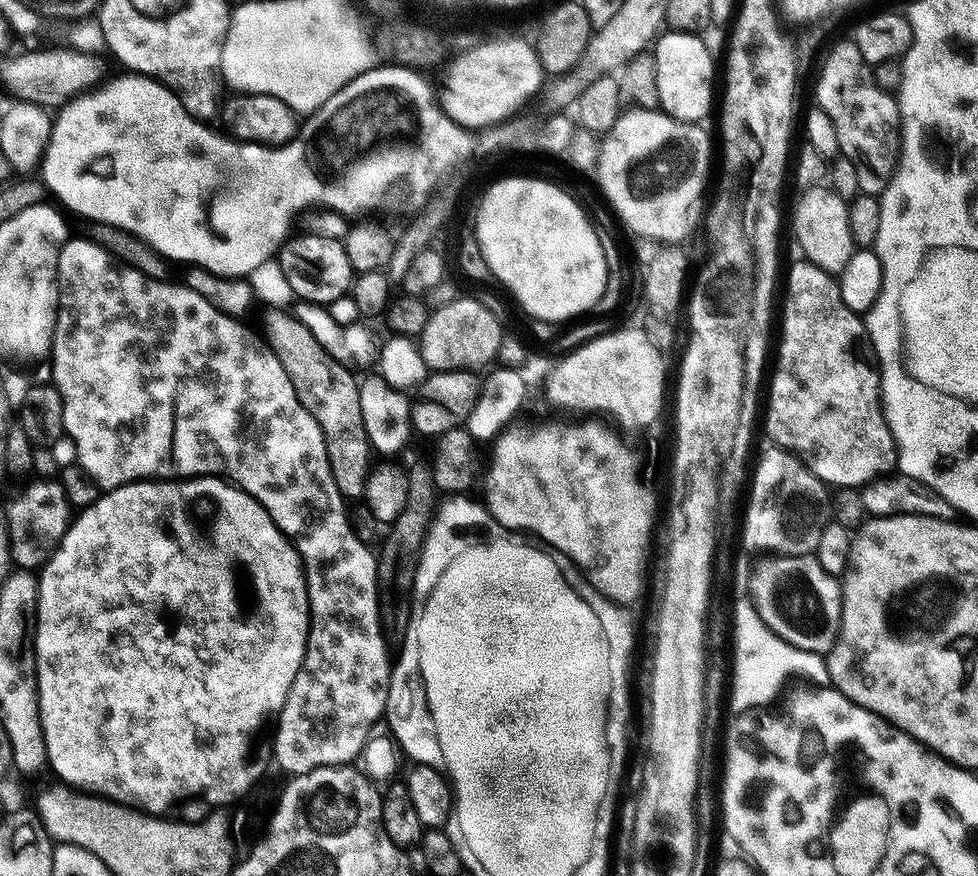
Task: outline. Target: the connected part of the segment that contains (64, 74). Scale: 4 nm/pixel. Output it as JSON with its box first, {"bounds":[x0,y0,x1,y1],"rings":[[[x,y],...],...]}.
{"bounds":[2,46,105,110],"rings":[[[63,46],[11,56],[7,57],[9,60],[2,68],[5,82],[17,95],[17,99],[36,104],[39,108],[59,110],[76,97],[91,92],[105,79],[104,60],[96,52],[83,52],[77,48]]]}

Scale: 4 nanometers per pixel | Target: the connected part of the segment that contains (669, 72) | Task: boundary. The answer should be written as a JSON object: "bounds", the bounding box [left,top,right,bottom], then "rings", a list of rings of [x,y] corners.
{"bounds":[654,30,718,124],"rings":[[[668,30],[654,44],[660,108],[676,120],[685,120],[688,124],[700,124],[714,112],[712,83],[715,80],[717,83],[718,68],[716,72],[716,60],[700,38],[695,32]]]}

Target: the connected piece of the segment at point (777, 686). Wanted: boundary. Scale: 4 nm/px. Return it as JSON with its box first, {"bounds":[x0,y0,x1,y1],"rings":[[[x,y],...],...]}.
{"bounds":[730,598,829,710],"rings":[[[744,598],[736,604],[736,617],[734,615],[730,620],[730,644],[732,640],[732,678],[730,674],[730,688],[732,684],[732,704],[740,710],[760,710],[763,704],[768,704],[784,688],[784,683],[791,676],[801,676],[804,680],[809,680],[809,685],[824,686],[829,683],[828,666],[825,657],[818,652],[807,652],[790,642],[786,642],[766,622],[762,620],[756,609],[756,605],[751,599]]]}

